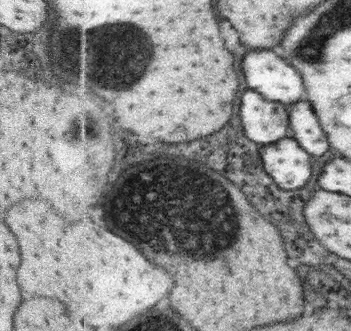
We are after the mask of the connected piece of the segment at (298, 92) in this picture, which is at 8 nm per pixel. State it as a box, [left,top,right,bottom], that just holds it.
[244,50,306,105]

